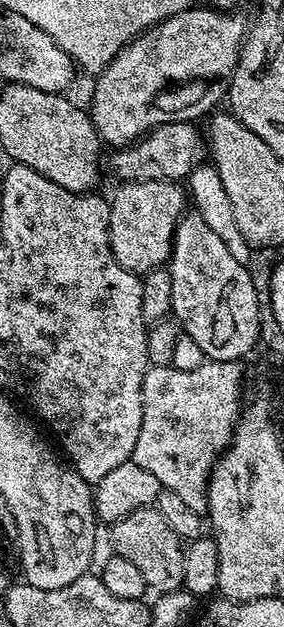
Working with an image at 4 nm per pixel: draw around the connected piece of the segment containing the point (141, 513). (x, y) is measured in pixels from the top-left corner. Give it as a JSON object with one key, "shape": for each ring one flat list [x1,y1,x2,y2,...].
{"shape":[[155,507,139,509,123,517,121,521,111,526,110,536,113,539,115,556,127,559,142,571,142,579,146,579,149,590,157,594,170,593,179,590,184,584,182,565,184,563,185,542,162,519,162,515]]}

